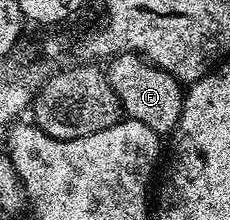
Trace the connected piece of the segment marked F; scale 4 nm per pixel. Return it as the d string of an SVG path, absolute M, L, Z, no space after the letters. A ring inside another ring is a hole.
M127 51L117 52L108 63L109 65L106 65L108 82L114 95L120 97L123 116L138 123L146 123L146 127L150 127L150 131L155 133L171 134L176 128L184 106L185 90L181 82L147 64L143 57Z

